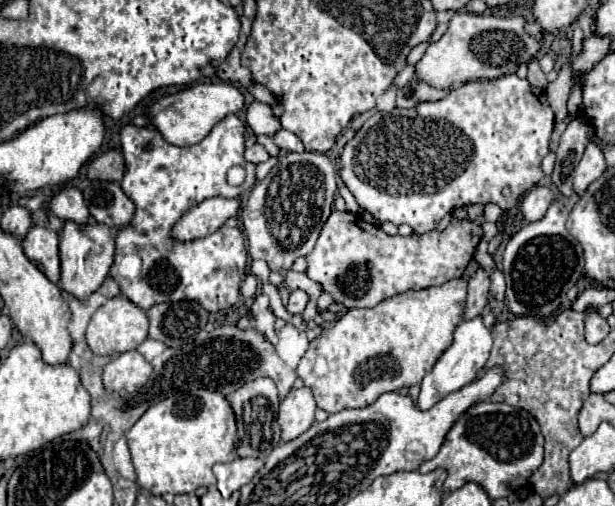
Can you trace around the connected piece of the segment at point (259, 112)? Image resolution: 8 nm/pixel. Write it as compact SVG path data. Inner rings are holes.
M254 101L254 103L248 107L246 121L248 121L250 129L254 131L254 135L274 137L274 135L282 129L280 119L274 117L270 105L264 105L264 103L260 103L260 101Z

